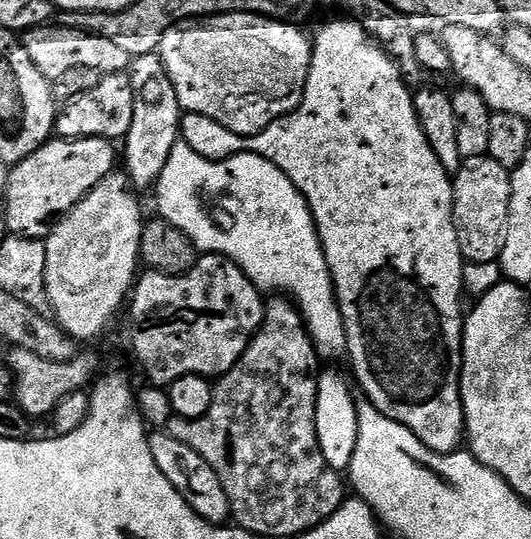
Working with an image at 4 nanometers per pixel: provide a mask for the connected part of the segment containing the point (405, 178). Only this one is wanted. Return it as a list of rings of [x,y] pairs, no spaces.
[[[342,19],[343,21],[327,21],[319,30],[313,33],[311,46],[311,66],[305,83],[305,91],[298,109],[289,115],[269,123],[265,131],[261,131],[252,137],[237,137],[228,133],[221,123],[209,119],[205,115],[196,113],[183,113],[181,117],[181,140],[197,155],[201,155],[210,161],[218,161],[234,157],[236,153],[256,153],[258,157],[264,157],[271,161],[286,175],[291,182],[301,191],[301,195],[307,200],[311,214],[315,220],[315,230],[319,232],[319,241],[323,244],[323,254],[329,263],[331,282],[335,284],[335,297],[339,301],[339,310],[345,323],[345,335],[347,336],[346,356],[351,357],[351,365],[355,368],[355,377],[359,380],[361,388],[367,392],[366,400],[377,407],[389,419],[401,423],[425,447],[429,447],[435,453],[454,453],[464,444],[465,422],[463,419],[463,391],[461,378],[463,376],[463,327],[465,324],[465,308],[463,309],[463,252],[461,243],[457,239],[455,230],[455,187],[452,174],[447,172],[446,167],[433,155],[433,147],[429,147],[429,139],[425,139],[425,131],[421,131],[421,123],[417,119],[415,110],[415,98],[408,82],[399,76],[399,69],[387,53],[383,52],[378,45],[372,43],[357,21]]]

